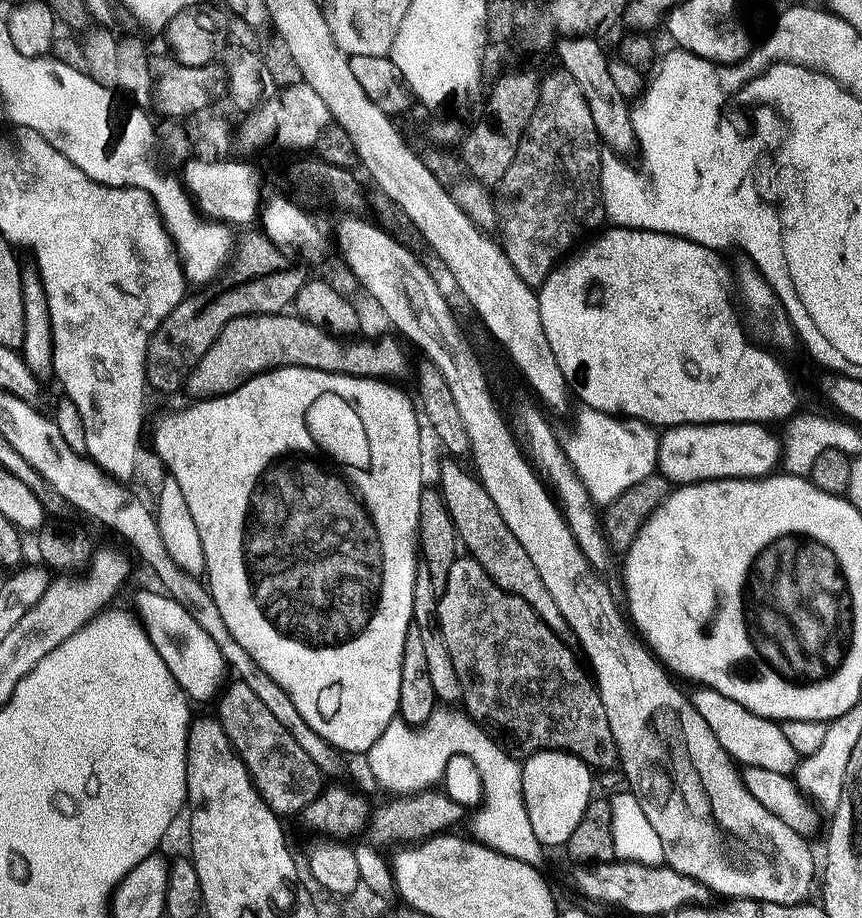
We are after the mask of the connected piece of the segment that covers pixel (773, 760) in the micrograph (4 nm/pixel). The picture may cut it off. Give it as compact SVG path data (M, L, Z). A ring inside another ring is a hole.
M703 687L696 692L695 696L692 696L695 709L735 763L743 767L762 768L787 777L799 769L800 757L794 746L787 741L784 729L777 721L754 715L752 711L708 688Z

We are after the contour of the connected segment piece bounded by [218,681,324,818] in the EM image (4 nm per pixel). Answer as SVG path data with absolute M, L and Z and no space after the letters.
M235 681L225 689L219 704L220 724L246 765L259 796L276 816L297 817L319 799L324 789L323 774L253 690Z

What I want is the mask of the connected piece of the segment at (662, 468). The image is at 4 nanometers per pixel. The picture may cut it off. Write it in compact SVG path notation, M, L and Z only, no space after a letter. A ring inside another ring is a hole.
M684 424L681 428L670 428L663 433L658 444L658 472L666 477L669 485L704 484L707 480L763 480L775 473L780 464L780 440L762 424Z

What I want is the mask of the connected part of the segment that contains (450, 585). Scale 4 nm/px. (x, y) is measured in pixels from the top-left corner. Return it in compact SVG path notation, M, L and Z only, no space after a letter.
M458 558L454 562L440 602L439 629L462 686L463 707L477 724L488 730L497 728L505 732L528 754L569 752L593 770L617 767L616 739L610 730L610 718L606 718L600 690L586 671L581 657L575 651L572 653L565 637L550 630L550 626L546 626L522 598L502 590L476 560Z

